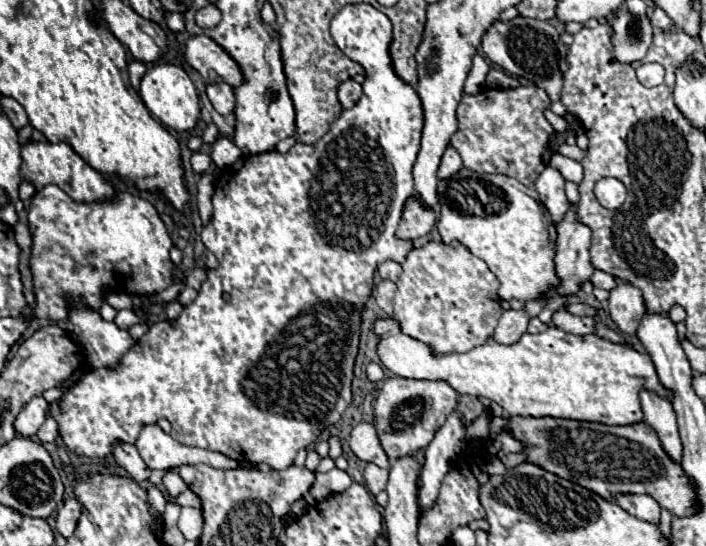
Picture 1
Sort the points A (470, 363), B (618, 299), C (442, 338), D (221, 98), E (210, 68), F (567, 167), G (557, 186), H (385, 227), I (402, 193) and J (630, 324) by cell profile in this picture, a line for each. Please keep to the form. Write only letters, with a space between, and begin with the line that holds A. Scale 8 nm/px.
A
B J
C
D
E
F
G
H I

